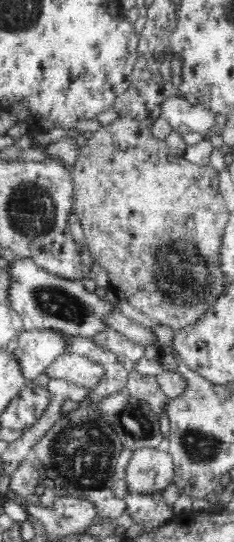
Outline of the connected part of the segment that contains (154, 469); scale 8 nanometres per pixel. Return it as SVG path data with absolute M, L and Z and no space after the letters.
M158 448L134 449L126 468L128 491L151 497L159 494L173 482L172 454Z

